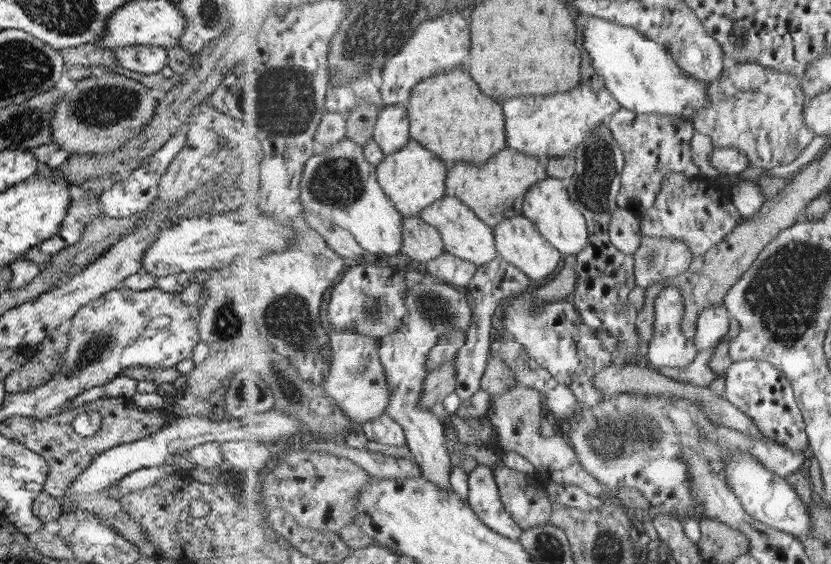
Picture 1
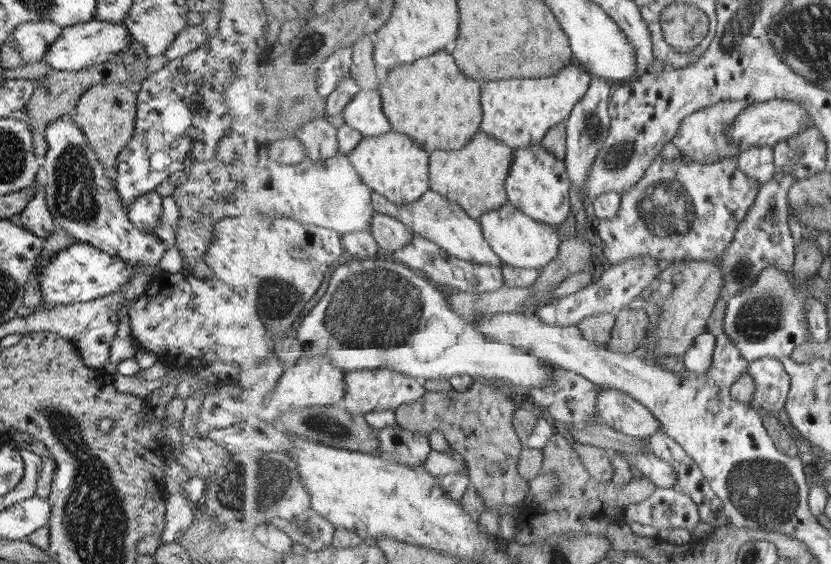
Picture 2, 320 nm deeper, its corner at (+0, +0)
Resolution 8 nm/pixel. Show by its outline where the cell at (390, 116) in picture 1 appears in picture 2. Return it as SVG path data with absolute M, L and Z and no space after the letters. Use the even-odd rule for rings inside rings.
M362 89L342 114L346 125L359 130L363 137L383 136L393 131L385 115L383 99L378 89Z

